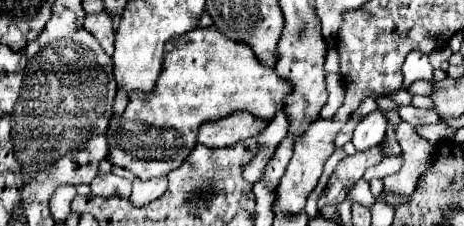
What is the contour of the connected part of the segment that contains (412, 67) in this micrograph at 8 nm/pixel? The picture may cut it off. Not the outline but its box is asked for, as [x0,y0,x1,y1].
[403,53,433,89]

